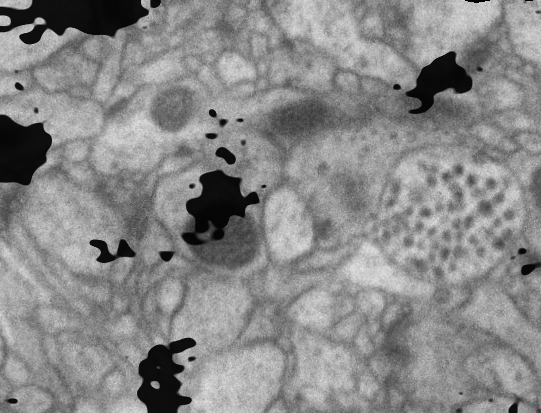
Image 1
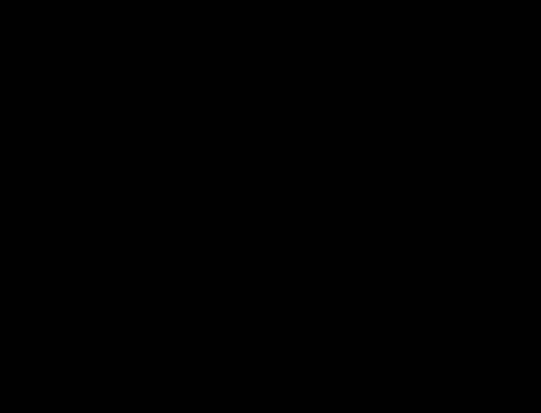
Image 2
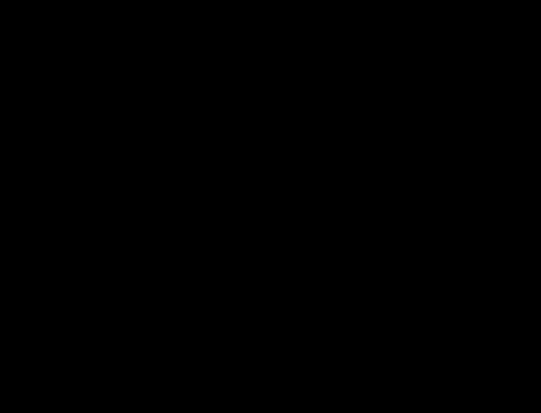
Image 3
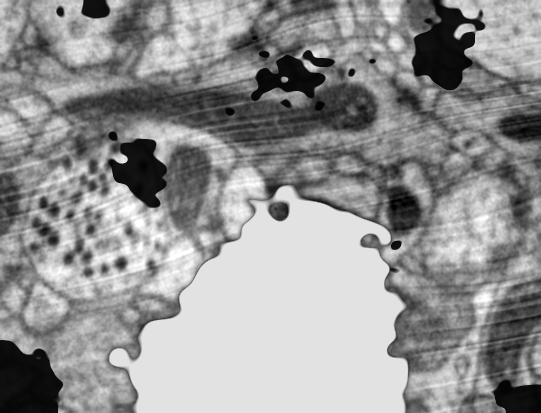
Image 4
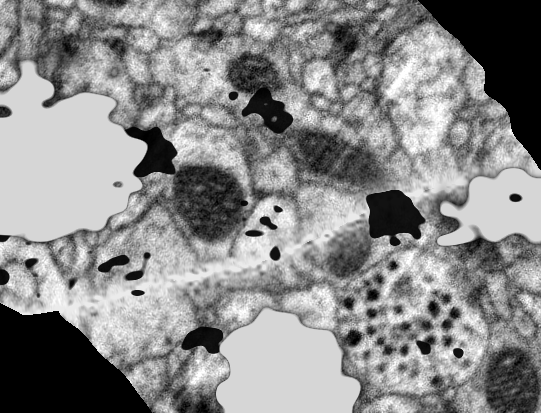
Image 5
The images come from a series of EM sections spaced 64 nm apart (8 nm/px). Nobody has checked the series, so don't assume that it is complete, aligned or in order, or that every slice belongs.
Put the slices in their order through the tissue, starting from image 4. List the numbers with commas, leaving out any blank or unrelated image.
4, 5, 1

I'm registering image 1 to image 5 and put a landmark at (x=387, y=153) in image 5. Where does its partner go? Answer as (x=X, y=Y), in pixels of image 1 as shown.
(x=332, y=83)

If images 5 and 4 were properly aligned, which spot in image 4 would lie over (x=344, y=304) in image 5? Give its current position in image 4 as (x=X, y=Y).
(x=160, y=248)

